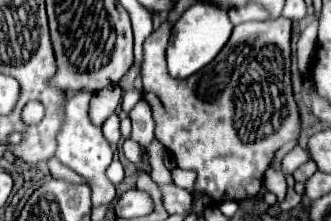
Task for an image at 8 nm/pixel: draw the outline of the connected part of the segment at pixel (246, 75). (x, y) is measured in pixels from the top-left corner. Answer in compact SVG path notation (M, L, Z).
M284 16L276 20L246 22L234 26L230 40L214 58L214 62L210 62L188 80L174 80L168 76L164 58L164 48L172 34L168 20L164 20L160 28L154 30L152 36L144 42L142 82L144 100L150 104L156 122L154 134L166 146L166 150L170 150L178 168L196 172L192 194L208 196L212 204L254 198L262 190L264 172L270 166L274 152L300 136L300 118L290 84L290 28L292 22Z

